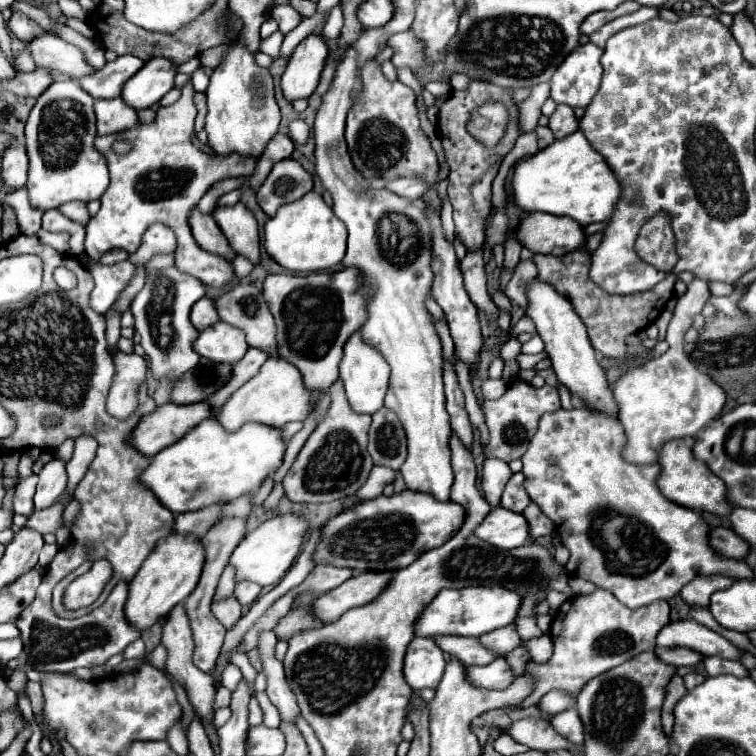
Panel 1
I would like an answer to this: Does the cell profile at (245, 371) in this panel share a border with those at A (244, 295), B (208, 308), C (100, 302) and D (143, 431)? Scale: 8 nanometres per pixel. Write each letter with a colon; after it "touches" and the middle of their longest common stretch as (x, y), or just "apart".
A: touches (260, 348)
B: apart
C: apart
D: touches (209, 406)

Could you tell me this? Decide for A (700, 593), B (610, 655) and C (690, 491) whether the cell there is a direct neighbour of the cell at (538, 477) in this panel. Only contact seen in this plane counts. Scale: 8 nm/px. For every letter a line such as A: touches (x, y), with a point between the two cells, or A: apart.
A: touches (706, 575)
B: touches (626, 604)
C: touches (669, 498)

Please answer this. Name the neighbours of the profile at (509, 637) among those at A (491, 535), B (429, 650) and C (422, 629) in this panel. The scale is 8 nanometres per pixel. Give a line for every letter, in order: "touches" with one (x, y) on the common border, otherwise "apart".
A: apart
B: apart
C: touches (497, 628)

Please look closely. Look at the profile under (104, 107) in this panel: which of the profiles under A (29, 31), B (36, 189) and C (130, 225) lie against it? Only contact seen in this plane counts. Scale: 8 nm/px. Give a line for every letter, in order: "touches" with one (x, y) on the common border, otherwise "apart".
A: apart
B: touches (95, 117)
C: touches (119, 131)

